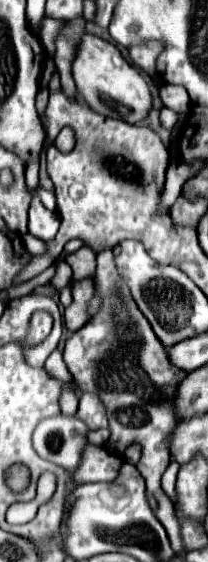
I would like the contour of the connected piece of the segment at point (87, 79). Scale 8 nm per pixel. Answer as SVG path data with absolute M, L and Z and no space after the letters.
M86 33L82 37L82 43L78 47L78 57L72 63L72 75L76 81L78 95L90 107L106 117L122 119L126 123L138 123L140 119L146 119L152 111L152 91L146 79L138 73L136 67L132 67L122 53L116 49L116 45Z

